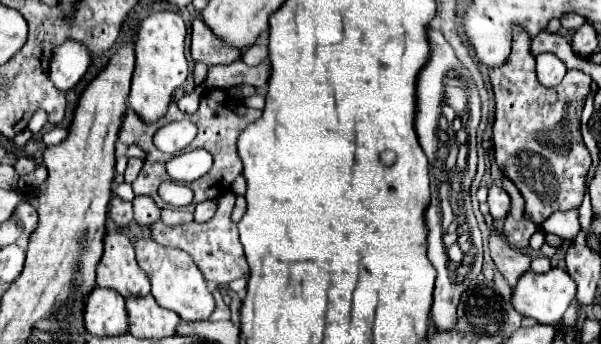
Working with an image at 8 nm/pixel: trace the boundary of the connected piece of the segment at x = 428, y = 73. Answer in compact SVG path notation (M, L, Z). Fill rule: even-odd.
M428 30L430 36L430 46L432 46L432 54L428 64L424 66L424 70L418 76L418 116L416 116L416 132L418 132L418 140L422 150L426 152L428 160L434 162L436 160L436 152L438 152L438 128L436 128L436 120L440 120L442 114L442 94L444 94L444 76L446 72L450 72L452 68L462 68L462 62L454 56L452 46L444 40L444 36L438 30Z

